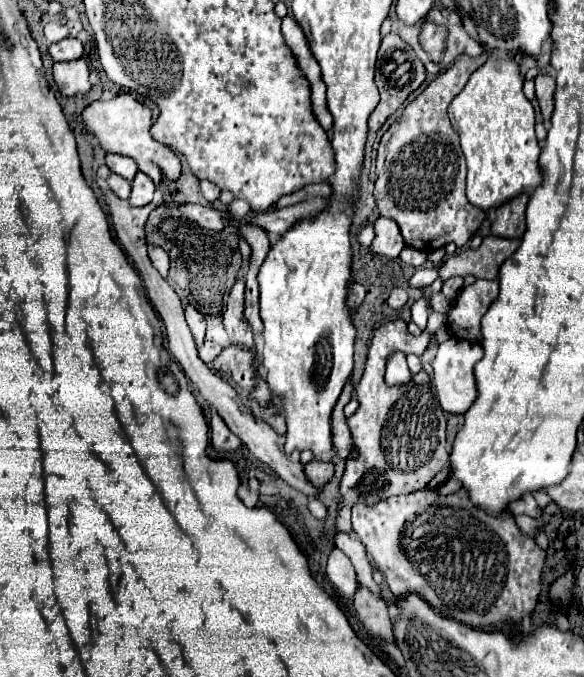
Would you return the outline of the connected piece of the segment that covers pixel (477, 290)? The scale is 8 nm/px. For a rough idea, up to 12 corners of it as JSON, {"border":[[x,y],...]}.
{"border":[[477,280],[447,312],[453,336],[481,342],[481,318],[499,296],[497,280]]}

